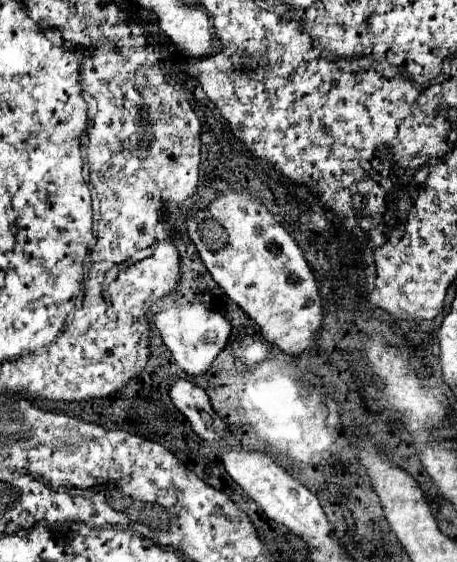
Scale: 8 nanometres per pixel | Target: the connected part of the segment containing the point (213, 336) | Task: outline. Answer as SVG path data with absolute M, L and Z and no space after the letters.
M200 303L174 305L172 309L158 313L156 319L154 319L154 325L160 331L160 337L162 337L164 345L170 349L178 367L190 377L200 377L210 369L212 361L226 347L230 331L232 331L232 325L226 317L222 317L216 311L206 309Z

